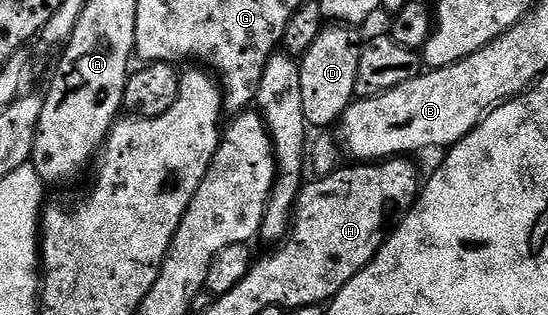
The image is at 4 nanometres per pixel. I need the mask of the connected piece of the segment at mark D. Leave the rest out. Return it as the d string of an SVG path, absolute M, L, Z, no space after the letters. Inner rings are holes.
M344 24L326 25L315 36L311 48L299 59L299 81L303 92L303 116L310 127L340 123L347 107L355 100L355 80L359 70L361 46L352 29Z

